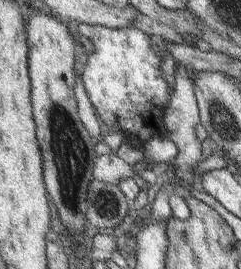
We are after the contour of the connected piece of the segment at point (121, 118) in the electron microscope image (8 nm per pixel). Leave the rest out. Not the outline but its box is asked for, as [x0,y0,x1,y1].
[77,24,172,141]

